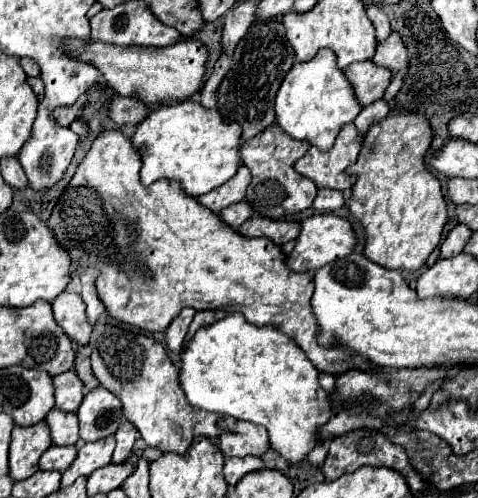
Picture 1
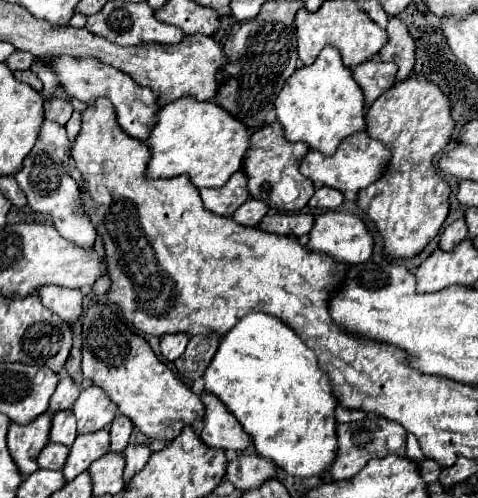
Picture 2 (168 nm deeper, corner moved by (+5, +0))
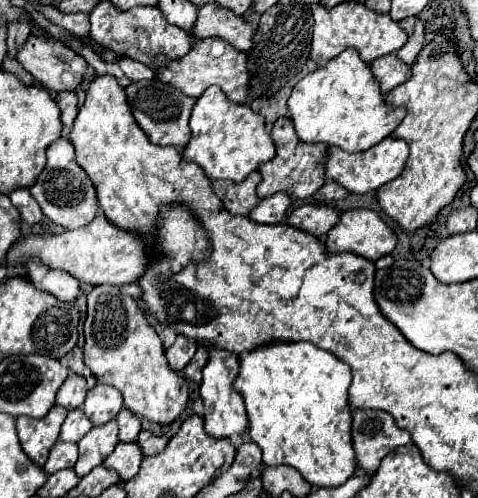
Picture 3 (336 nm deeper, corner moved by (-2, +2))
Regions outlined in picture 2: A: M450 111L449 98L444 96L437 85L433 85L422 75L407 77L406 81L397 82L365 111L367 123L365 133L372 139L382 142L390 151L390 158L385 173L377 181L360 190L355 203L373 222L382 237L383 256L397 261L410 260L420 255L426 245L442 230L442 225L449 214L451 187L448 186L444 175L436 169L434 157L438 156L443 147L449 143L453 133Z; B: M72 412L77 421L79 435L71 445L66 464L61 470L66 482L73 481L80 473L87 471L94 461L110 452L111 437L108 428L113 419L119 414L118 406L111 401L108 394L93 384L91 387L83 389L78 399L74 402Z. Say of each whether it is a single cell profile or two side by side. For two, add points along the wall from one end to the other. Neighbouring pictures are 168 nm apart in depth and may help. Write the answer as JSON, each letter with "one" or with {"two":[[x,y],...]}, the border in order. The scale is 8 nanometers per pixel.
{"A":"one","B":{"two":[[107,429],[102,428],[93,432],[79,434]]}}

